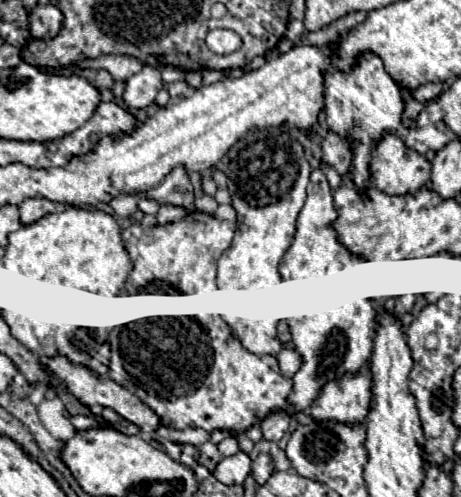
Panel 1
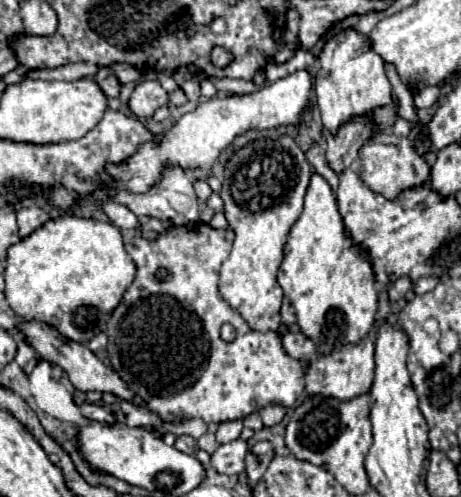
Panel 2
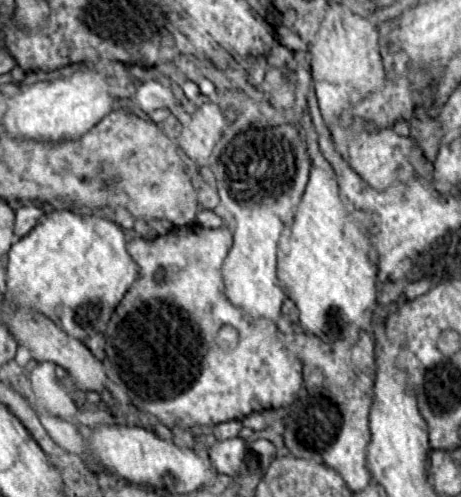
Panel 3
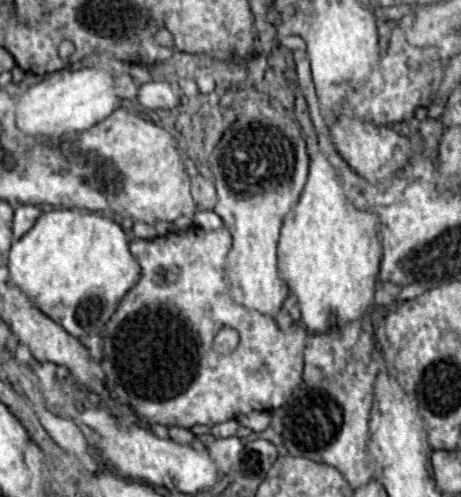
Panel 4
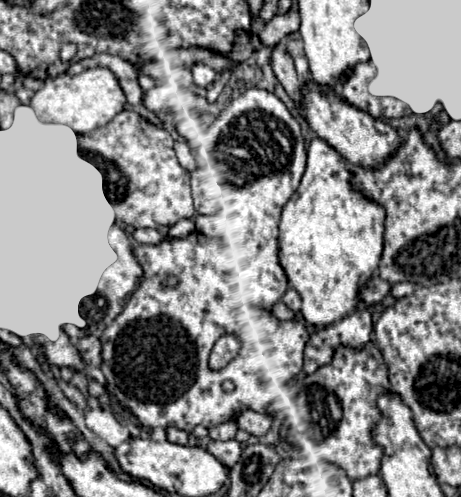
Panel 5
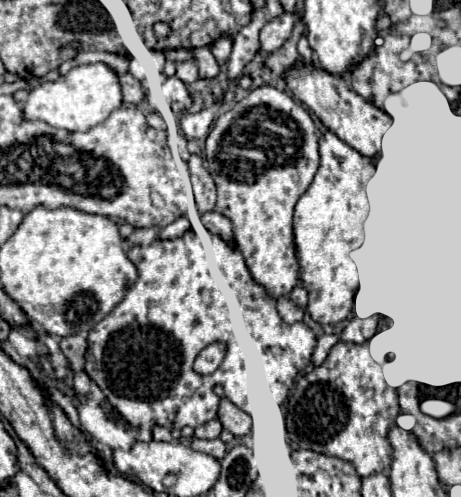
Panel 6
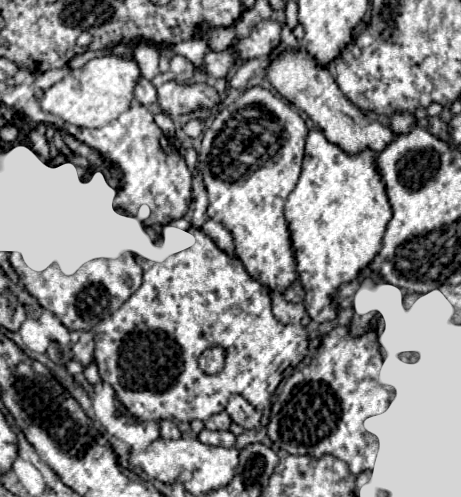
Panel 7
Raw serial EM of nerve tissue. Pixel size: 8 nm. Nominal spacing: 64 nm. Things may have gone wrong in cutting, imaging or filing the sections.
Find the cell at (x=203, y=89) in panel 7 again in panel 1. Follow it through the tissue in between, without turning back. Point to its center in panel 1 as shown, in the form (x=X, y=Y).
(x=142, y=90)

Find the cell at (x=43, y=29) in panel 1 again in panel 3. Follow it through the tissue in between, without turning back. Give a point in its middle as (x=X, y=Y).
(x=32, y=11)

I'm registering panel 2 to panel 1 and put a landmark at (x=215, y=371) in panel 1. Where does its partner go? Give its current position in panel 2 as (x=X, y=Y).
(x=215, y=361)

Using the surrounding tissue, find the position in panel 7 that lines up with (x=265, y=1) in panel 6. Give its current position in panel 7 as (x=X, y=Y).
(x=259, y=3)

